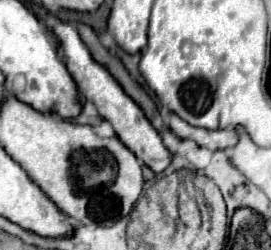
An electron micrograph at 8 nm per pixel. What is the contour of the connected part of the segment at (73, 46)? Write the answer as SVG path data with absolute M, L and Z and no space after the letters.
M58 23L54 29L56 37L60 37L62 49L64 49L64 57L66 57L66 67L70 71L70 75L74 77L80 93L92 101L98 109L98 113L110 121L110 125L114 127L118 139L144 163L148 165L154 173L162 173L170 163L172 163L172 153L168 151L168 147L164 145L160 133L150 125L150 121L144 117L144 113L140 111L140 107L120 89L120 85L116 83L116 79L96 61L92 61L92 55L88 53L86 45L82 43L78 31L74 25L70 23Z

